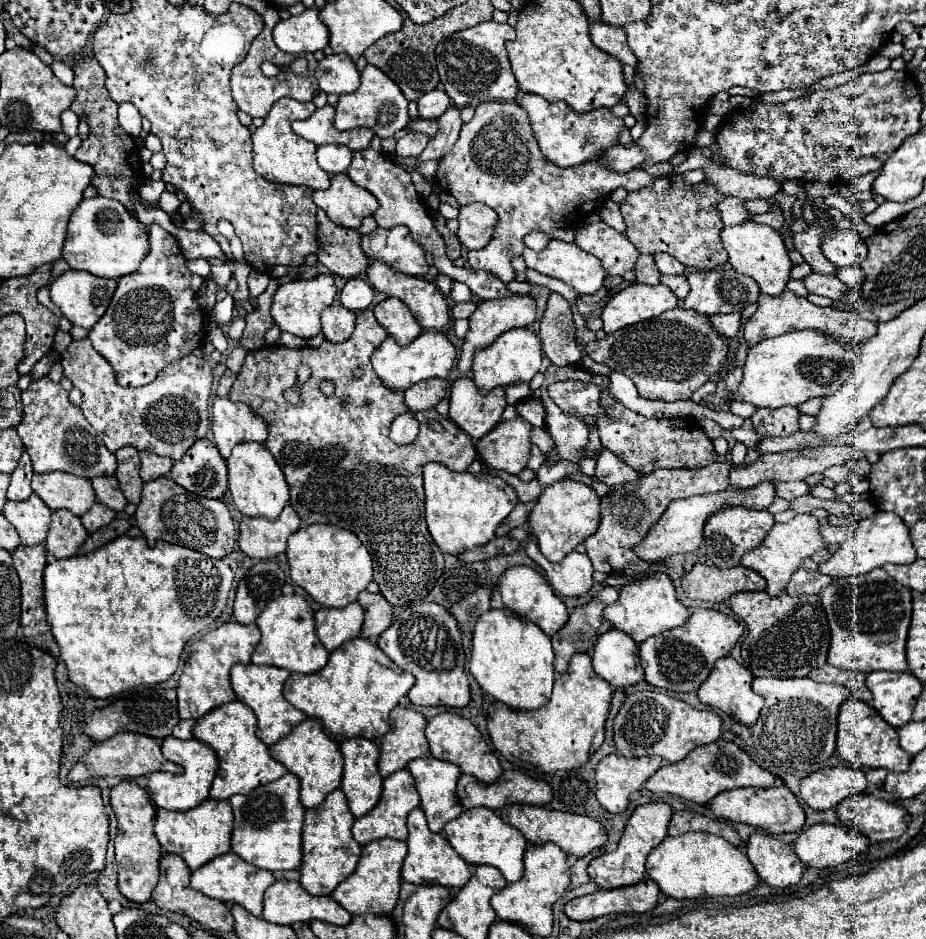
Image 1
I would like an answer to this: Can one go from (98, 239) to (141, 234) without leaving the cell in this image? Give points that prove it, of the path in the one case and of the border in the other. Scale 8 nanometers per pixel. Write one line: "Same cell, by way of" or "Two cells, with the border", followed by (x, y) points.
Same cell, by way of (129, 236), (141, 233)

